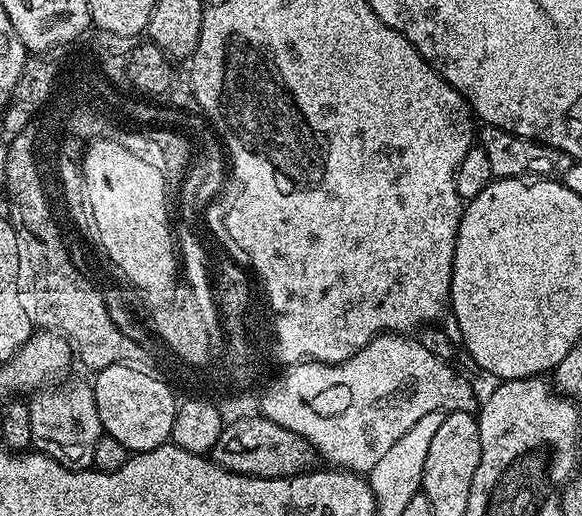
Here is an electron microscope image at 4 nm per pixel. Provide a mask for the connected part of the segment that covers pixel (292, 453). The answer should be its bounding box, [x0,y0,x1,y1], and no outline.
[212,417,316,477]

